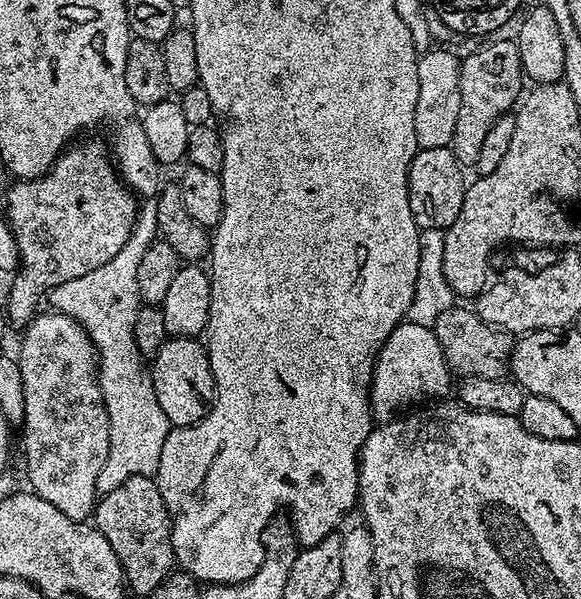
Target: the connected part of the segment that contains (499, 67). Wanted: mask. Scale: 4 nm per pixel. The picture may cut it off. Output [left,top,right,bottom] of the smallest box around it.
[451,39,523,166]

